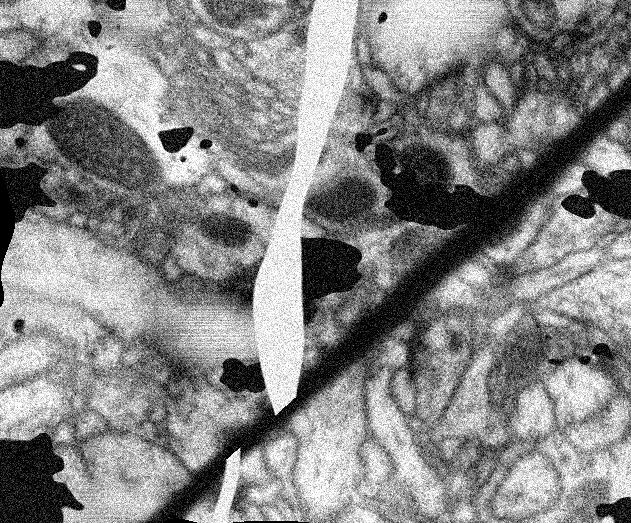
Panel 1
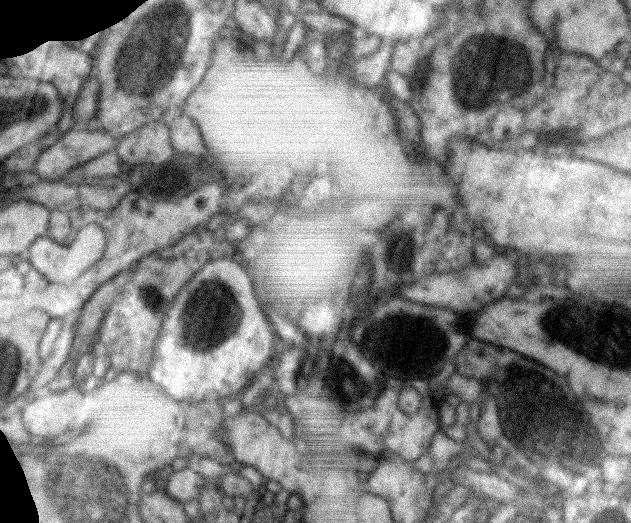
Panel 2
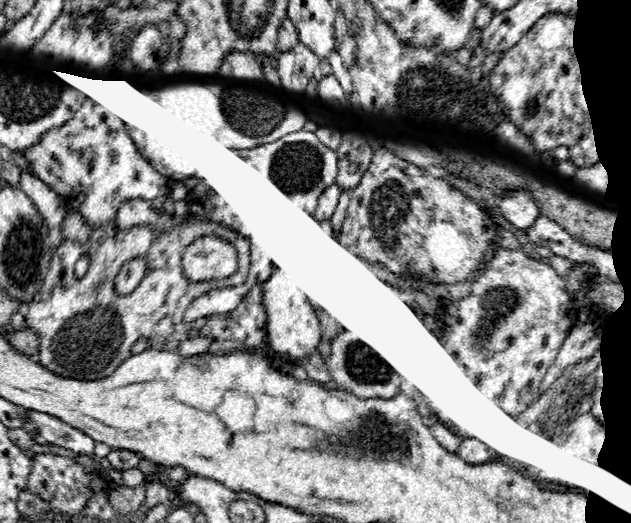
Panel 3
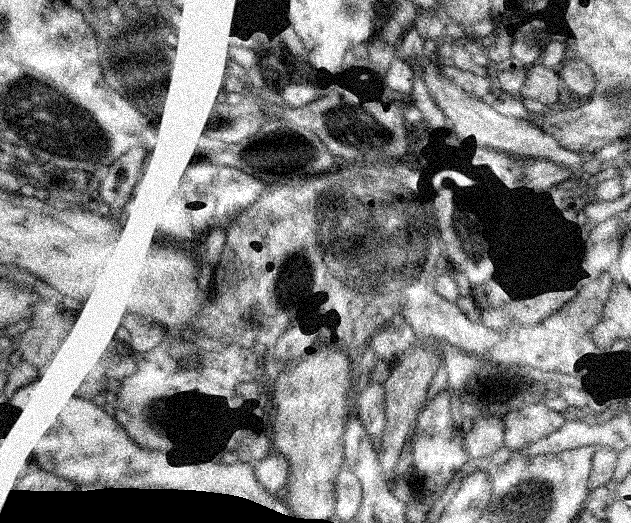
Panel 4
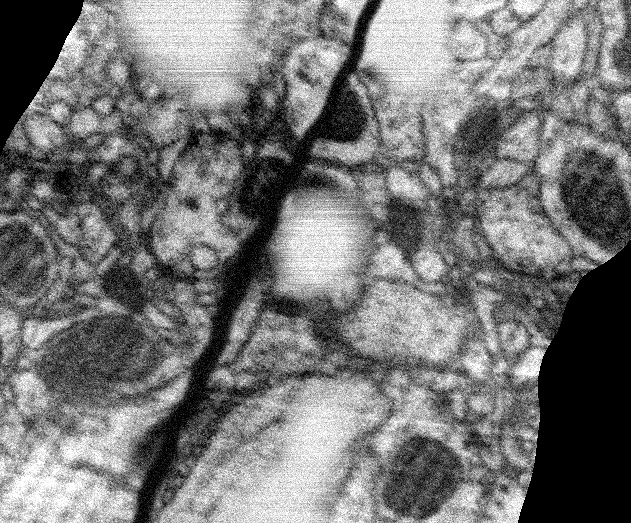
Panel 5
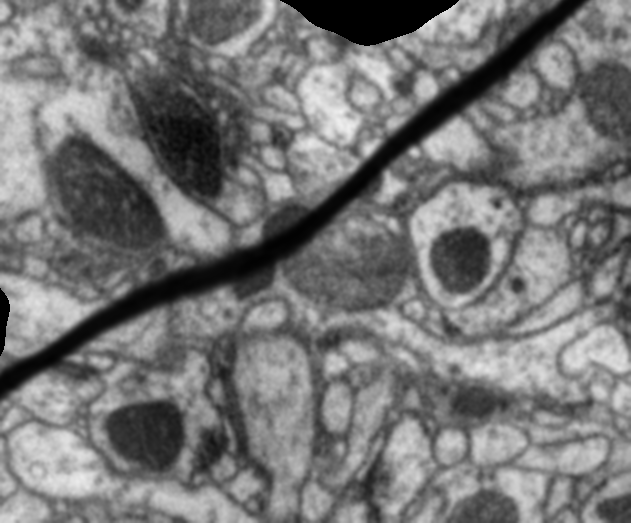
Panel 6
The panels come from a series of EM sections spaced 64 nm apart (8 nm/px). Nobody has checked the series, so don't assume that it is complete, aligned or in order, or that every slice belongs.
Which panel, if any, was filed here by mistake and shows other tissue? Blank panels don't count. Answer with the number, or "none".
3

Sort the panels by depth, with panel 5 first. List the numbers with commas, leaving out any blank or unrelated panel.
5, 2, 6, 4, 1

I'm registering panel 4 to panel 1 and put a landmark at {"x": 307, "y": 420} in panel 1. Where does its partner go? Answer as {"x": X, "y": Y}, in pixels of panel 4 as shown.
{"x": 288, "y": 443}

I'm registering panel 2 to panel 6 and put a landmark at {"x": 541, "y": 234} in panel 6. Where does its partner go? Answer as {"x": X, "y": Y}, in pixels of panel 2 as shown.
{"x": 138, "y": 358}

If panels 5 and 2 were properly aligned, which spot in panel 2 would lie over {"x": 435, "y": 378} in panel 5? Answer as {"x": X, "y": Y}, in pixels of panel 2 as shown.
{"x": 398, "y": 107}

